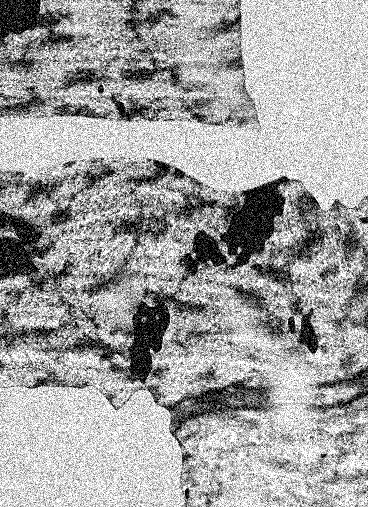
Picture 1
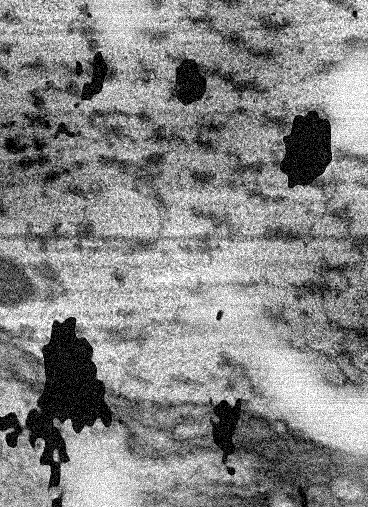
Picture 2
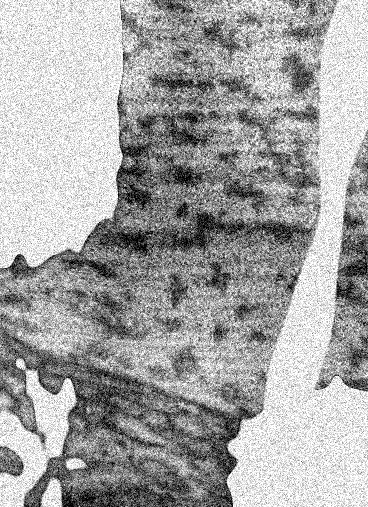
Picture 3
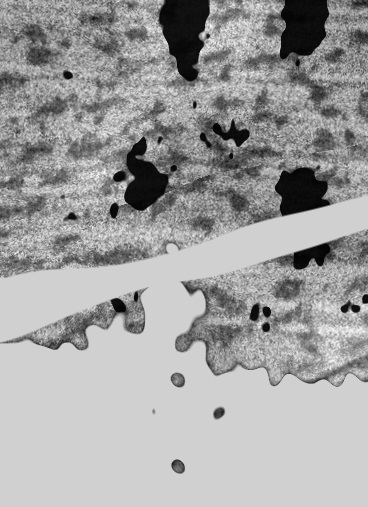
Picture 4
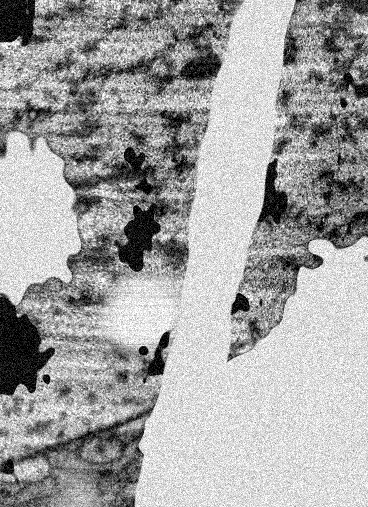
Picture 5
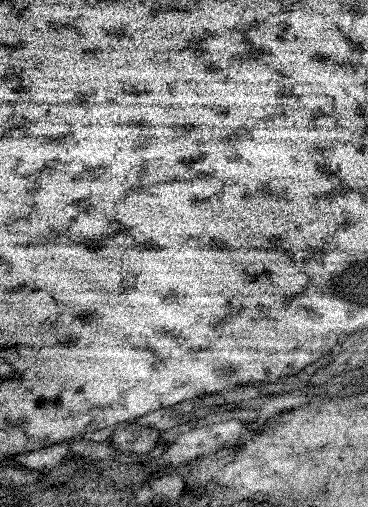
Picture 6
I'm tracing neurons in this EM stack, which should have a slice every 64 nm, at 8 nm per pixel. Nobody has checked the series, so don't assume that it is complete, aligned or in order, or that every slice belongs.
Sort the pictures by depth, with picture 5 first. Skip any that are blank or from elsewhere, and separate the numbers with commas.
5, 6, 3, 2, 4, 1

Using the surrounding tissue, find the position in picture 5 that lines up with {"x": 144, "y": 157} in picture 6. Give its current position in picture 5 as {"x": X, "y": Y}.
{"x": 112, "y": 166}

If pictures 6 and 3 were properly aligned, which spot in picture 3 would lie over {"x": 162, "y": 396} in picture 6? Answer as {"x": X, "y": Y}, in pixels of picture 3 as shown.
{"x": 181, "y": 386}

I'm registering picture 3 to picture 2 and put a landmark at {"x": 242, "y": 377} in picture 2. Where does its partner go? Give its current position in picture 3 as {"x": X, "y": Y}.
{"x": 193, "y": 372}

